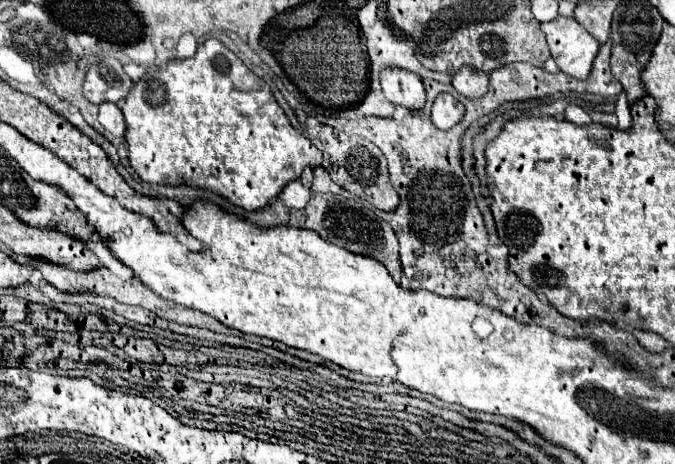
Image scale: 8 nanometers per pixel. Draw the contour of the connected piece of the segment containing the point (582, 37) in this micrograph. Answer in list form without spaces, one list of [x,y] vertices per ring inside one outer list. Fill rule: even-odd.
[[[565,16],[543,22],[541,30],[547,34],[547,44],[559,70],[577,80],[585,80],[599,52],[599,44],[591,40],[591,34],[575,18]]]

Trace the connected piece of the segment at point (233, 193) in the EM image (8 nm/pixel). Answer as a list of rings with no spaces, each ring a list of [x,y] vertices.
[[[219,40],[203,42],[193,58],[171,60],[163,66],[149,68],[147,78],[141,78],[135,82],[135,88],[131,88],[131,96],[121,104],[121,112],[127,120],[125,140],[129,162],[141,180],[203,188],[249,212],[265,208],[289,182],[297,180],[307,166],[315,168],[323,162],[321,150],[291,126],[269,84],[251,72],[241,58]]]

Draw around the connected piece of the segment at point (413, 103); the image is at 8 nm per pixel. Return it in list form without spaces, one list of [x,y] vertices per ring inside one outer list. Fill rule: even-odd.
[[[385,68],[381,72],[381,86],[391,104],[405,106],[409,110],[425,108],[425,86],[419,76],[399,68]]]

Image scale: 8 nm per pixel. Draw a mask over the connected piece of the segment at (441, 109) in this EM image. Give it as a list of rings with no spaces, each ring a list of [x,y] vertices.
[[[439,94],[431,108],[431,120],[439,130],[451,130],[455,124],[461,122],[463,114],[465,106],[451,94]]]

